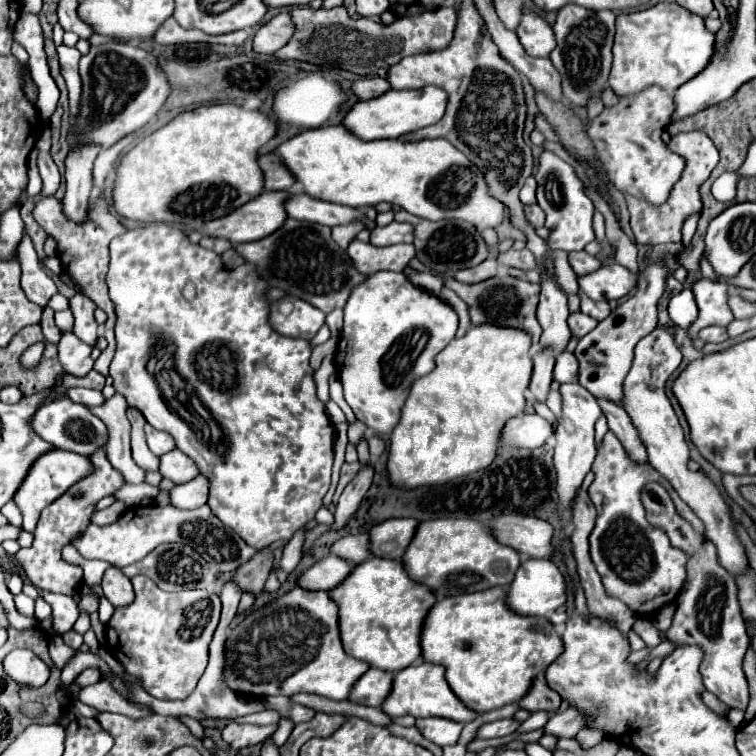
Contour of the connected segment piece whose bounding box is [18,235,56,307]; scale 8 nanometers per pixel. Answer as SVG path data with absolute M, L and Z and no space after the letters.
M28 235L22 237L18 253L20 253L20 265L22 265L22 289L24 289L26 297L36 305L46 307L48 299L56 293L56 285L42 269L40 259L38 259Z

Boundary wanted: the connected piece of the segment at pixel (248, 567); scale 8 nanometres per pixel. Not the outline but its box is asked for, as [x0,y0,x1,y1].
[232,541,286,597]

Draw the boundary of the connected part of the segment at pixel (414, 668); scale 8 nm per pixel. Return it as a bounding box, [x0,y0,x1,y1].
[382,661,478,723]

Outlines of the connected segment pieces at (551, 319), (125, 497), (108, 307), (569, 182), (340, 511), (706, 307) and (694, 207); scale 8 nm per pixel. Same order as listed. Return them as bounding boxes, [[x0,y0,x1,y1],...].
[[538,255,570,353],[114,483,158,508],[34,193,124,375],[534,151,594,253],[332,467,372,531],[688,279,734,337],[624,131,718,245]]

